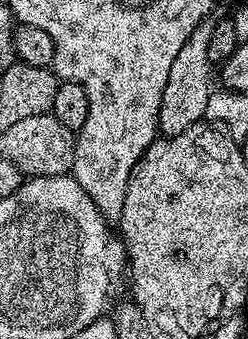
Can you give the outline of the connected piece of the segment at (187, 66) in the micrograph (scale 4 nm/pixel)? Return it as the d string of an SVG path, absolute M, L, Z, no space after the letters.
M207 20L199 24L184 40L184 48L180 48L176 60L172 60L172 68L168 72L168 84L164 84L164 96L160 100L158 128L163 135L179 134L188 128L199 125L207 117L212 64L208 60L208 40L212 37L214 22Z

